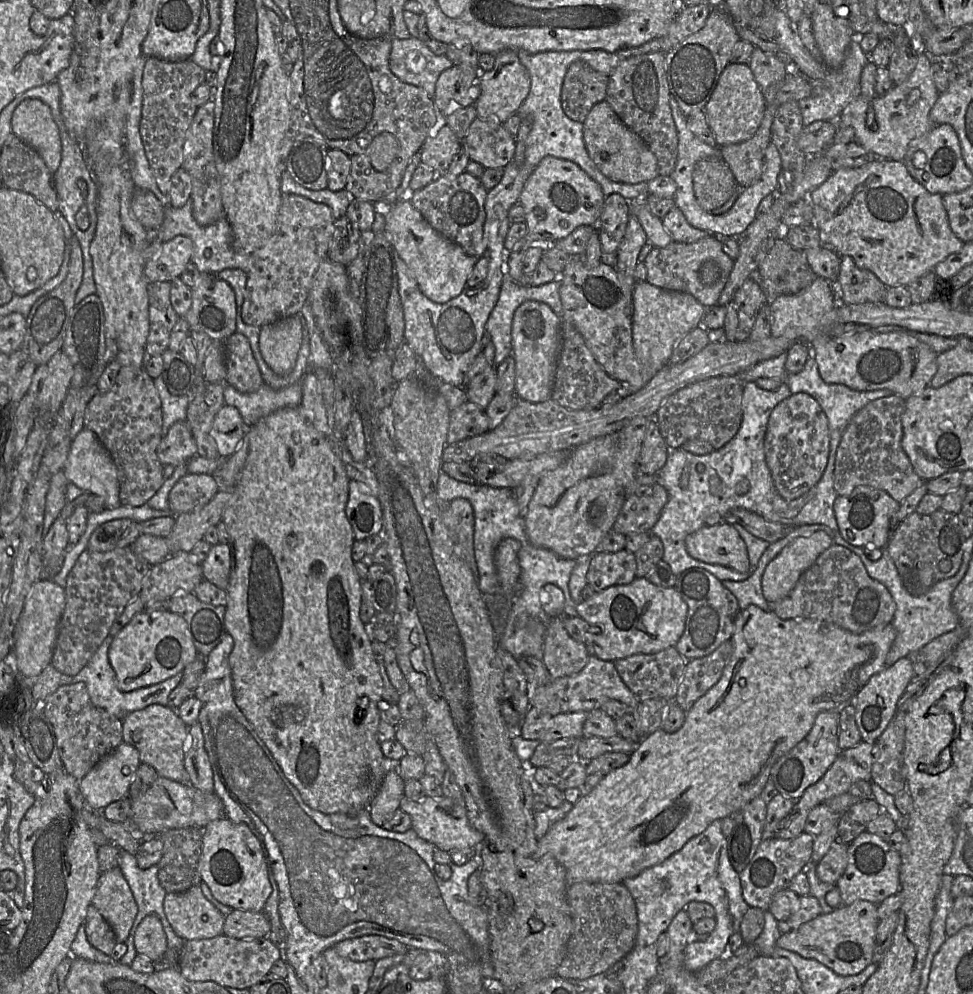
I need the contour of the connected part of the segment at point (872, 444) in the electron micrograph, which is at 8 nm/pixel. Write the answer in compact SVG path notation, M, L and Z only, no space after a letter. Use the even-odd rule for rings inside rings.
M897 395L881 397L859 409L848 423L836 451L834 488L838 495L848 495L859 485L882 489L901 503L924 480L915 472L913 465L902 447L902 414L905 399Z

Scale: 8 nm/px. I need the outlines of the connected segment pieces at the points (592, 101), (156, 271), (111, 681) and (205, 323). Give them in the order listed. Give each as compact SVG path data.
M574 61L565 74L561 105L565 114L583 123L593 106L606 98L609 75L591 68L584 61Z
M183 235L163 242L157 253L145 264L144 274L148 282L171 282L180 277L191 262L193 249L191 239Z
M108 635L103 640L88 663L80 670L79 673L74 676L62 674L59 681L59 686L83 682L86 685L91 703L95 707L104 709L109 714L121 720L127 714L142 710L152 704L167 706L169 694L178 686L182 680L182 672L179 672L171 678L152 686L136 689L130 692L122 692L118 690L117 686L115 685L115 673L108 660L108 649L112 643L113 637L114 636Z
M201 273L198 282L192 287L192 305L184 316L191 331L207 334L213 341L225 341L236 331L236 299L232 287L215 274Z

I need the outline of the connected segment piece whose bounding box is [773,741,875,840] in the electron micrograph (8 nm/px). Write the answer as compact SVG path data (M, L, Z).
M861 741L853 748L840 751L836 760L826 773L813 785L809 786L803 795L796 800L795 806L785 822L785 826L774 834L779 839L794 839L804 832L804 826L809 812L828 799L849 792L850 787L860 780L871 781L873 750L875 743Z

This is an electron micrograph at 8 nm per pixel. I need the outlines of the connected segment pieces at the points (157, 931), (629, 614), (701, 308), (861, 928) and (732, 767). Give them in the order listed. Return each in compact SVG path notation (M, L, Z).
M147 915L140 922L134 943L137 953L148 957L152 962L163 958L167 950L167 937L159 917Z
M636 577L629 584L615 585L595 592L591 598L578 603L576 610L579 617L601 629L593 641L585 644L589 655L612 662L635 654L653 654L669 647L675 647L684 632L688 612L687 604L675 587L663 588L645 577Z
M637 282L633 291L632 332L635 355L641 365L641 381L623 387L623 395L634 393L645 386L666 364L674 347L693 329L702 325L707 308L692 294L667 290L650 284Z
M858 900L850 905L842 904L830 913L822 913L796 929L782 933L776 945L804 958L815 959L839 975L854 975L872 963L879 921L877 904Z
M749 605L740 610L734 621L732 636L733 651L719 681L701 696L686 712L681 728L674 733L667 733L662 728L642 737L637 749L630 755L629 761L606 774L602 780L586 795L573 804L564 818L555 822L547 833L537 841L537 850L533 858L550 853L565 868L568 885L576 882L622 883L626 878L635 877L643 870L664 862L680 850L686 842L707 829L714 820L721 820L743 808L748 802L760 796L770 778L775 762L802 741L812 729L817 715L826 710L839 710L848 703L853 703L856 694L874 675L886 667L886 655L896 637L892 624L863 633L853 633L831 622L807 618L781 619L772 610L764 611L756 605Z

